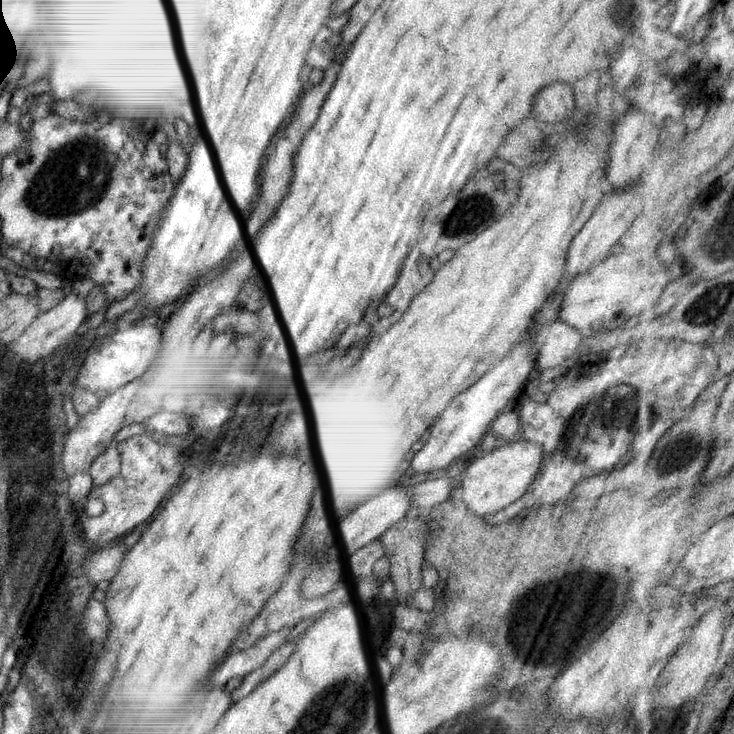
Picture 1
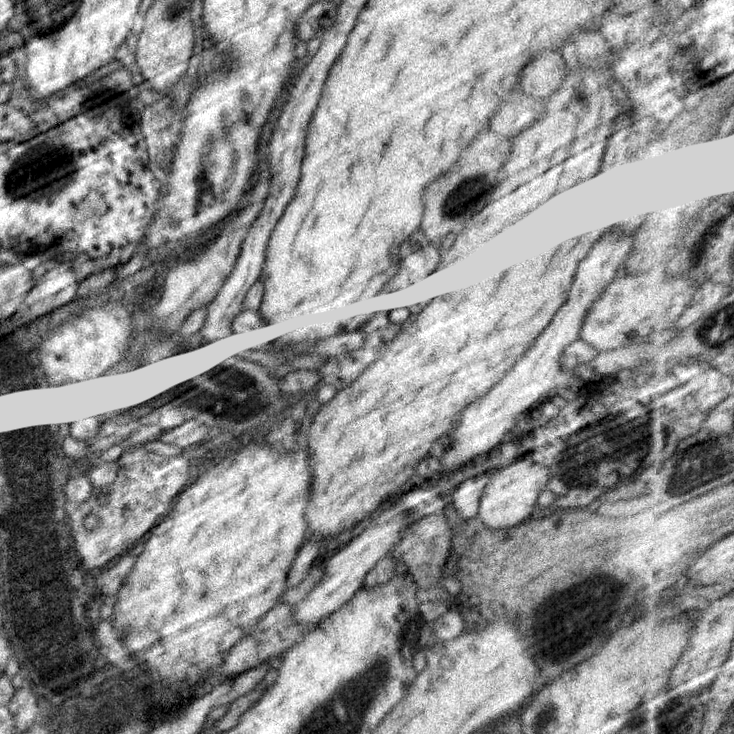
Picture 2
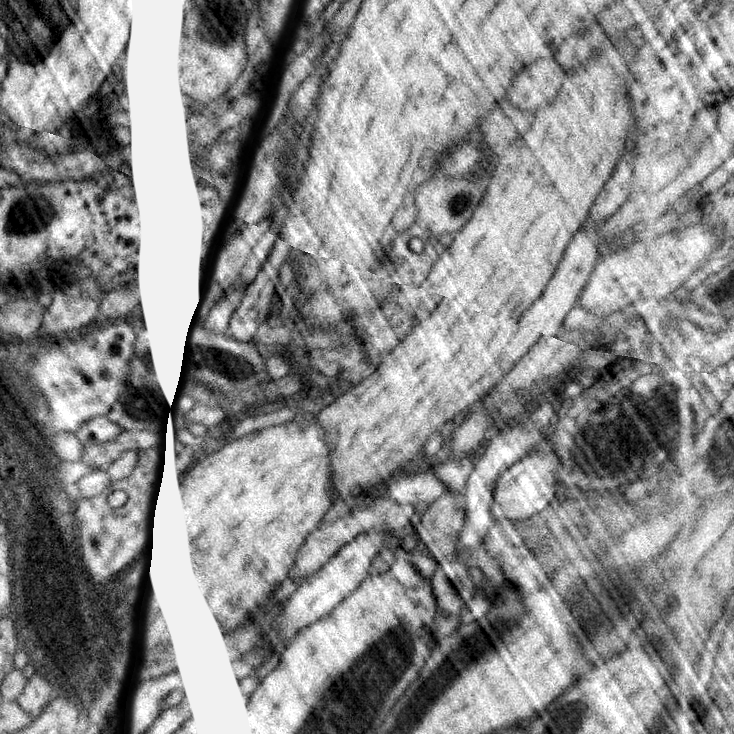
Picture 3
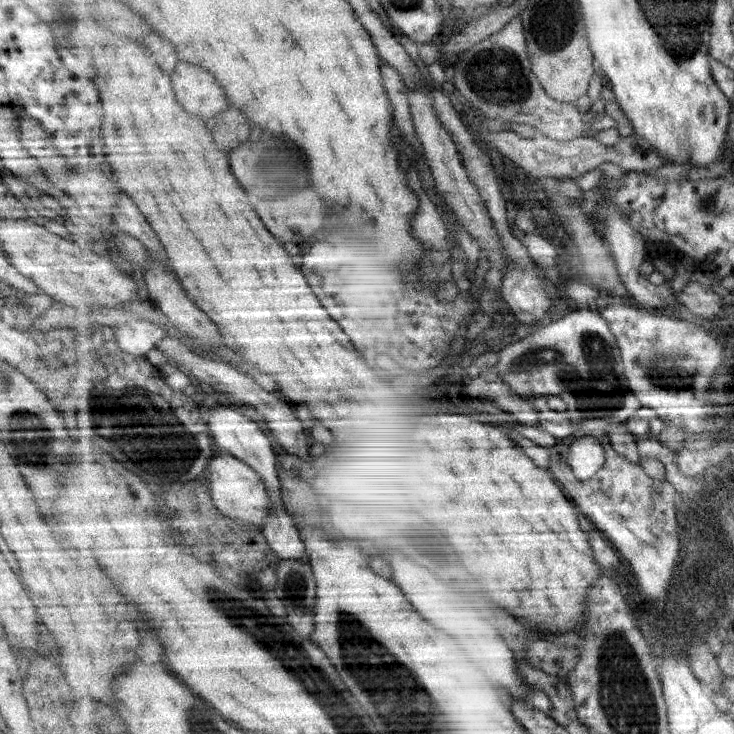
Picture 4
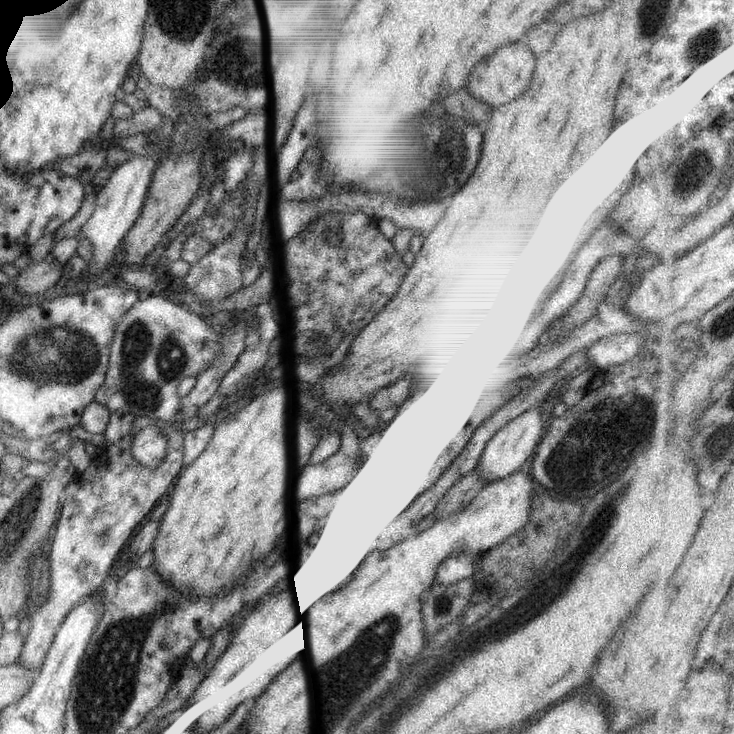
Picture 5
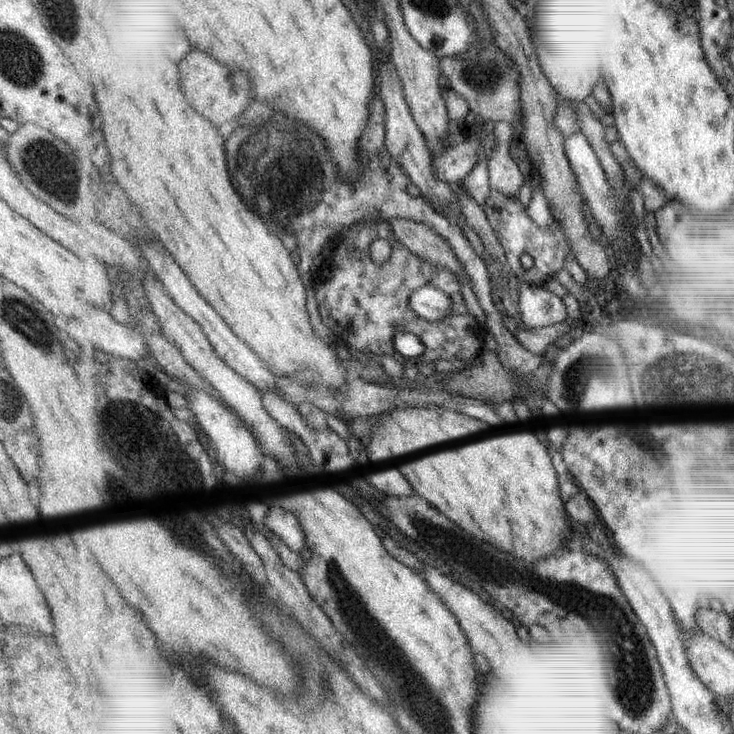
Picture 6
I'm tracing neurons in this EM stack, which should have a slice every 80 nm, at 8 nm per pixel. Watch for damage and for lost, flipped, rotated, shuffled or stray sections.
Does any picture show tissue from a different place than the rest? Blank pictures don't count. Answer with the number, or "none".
none

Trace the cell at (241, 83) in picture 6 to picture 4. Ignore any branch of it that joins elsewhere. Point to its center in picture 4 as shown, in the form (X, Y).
(195, 88)

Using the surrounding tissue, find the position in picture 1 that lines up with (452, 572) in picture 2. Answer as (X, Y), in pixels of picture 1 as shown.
(433, 564)

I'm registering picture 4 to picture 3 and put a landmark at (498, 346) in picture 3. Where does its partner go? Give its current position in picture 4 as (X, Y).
(259, 346)

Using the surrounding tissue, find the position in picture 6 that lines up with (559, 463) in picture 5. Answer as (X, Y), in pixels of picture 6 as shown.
(190, 479)

